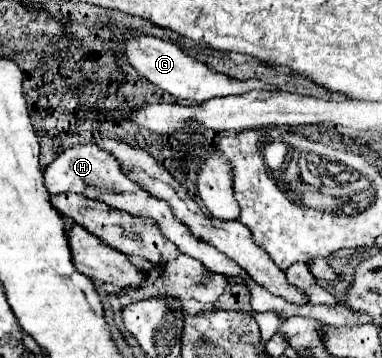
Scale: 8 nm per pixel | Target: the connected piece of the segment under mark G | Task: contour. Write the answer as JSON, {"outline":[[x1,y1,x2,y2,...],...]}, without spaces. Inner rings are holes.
{"outline":[[136,30,126,32,126,40,124,40,124,54,128,58,128,62,132,64,132,68,146,80,150,80,154,86,170,92,176,98,184,98,184,100,194,100,194,102,204,102,210,98,218,98,218,96,232,96,232,94,244,94,252,88,256,90,276,90,260,80,232,80,224,74,218,74,214,70,210,70,206,64,196,62,194,58,190,58,188,54,184,54,176,44,172,42,164,42,160,38,148,36,148,34,140,34]]}

